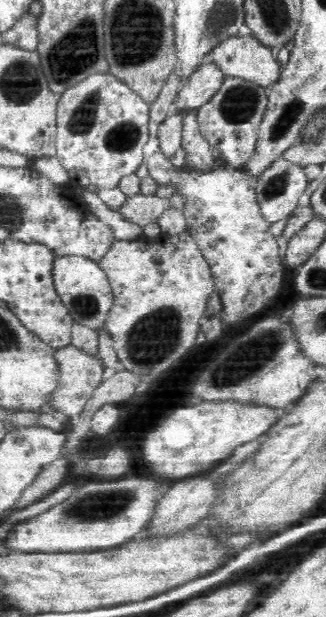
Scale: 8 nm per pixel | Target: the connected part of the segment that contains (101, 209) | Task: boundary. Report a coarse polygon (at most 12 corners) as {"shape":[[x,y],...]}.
{"shape":[[78,181],[71,187],[119,241],[142,236],[143,227],[126,220]]}

